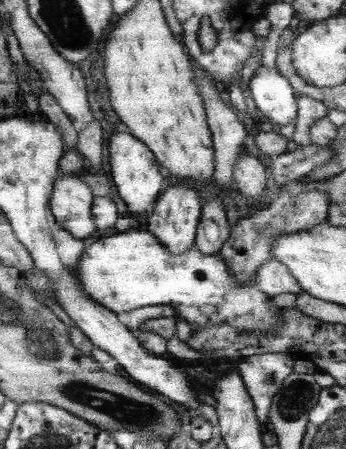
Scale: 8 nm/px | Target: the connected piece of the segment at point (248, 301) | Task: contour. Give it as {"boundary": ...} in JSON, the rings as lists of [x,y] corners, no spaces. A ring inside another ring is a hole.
{"boundary":[[[128,230],[121,234],[113,232],[113,236],[99,238],[95,242],[90,239],[88,248],[83,251],[82,258],[77,263],[76,274],[79,275],[77,281],[83,293],[115,315],[145,306],[171,306],[175,308],[176,317],[189,323],[192,330],[230,324],[242,331],[270,331],[281,324],[281,314],[285,310],[275,307],[271,297],[255,289],[251,282],[241,285],[241,282],[235,281],[220,252],[207,256],[192,246],[190,250],[173,256],[167,252],[158,237],[148,230]]]}

